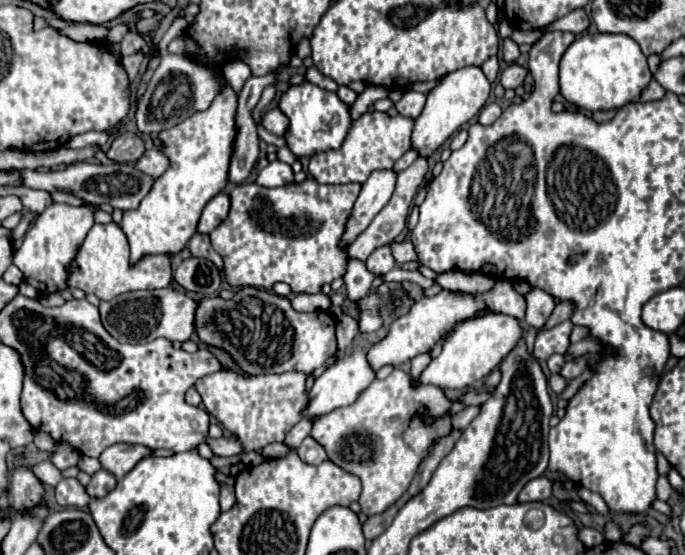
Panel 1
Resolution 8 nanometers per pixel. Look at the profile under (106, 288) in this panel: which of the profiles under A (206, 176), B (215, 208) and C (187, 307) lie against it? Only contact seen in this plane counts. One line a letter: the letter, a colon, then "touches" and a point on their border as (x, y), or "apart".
A: touches (129, 250)
B: apart
C: touches (135, 290)

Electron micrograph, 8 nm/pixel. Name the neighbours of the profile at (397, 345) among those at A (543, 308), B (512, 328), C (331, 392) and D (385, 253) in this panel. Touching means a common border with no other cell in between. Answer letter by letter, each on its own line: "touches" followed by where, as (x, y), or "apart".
A: touches (525, 308)
B: touches (509, 315)
C: touches (368, 361)
D: apart

